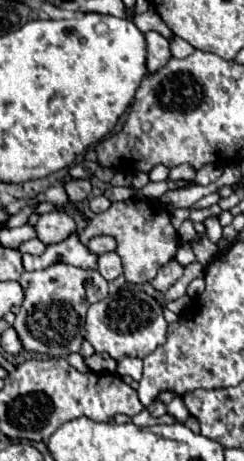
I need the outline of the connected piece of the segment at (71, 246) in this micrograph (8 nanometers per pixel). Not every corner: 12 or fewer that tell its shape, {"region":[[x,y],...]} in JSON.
{"region":[[77,234],[47,246],[41,256],[23,254],[25,270],[59,262],[93,270],[97,254]]}

